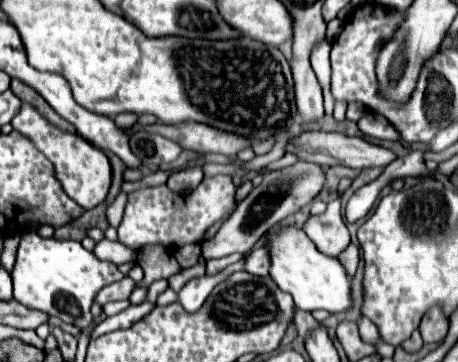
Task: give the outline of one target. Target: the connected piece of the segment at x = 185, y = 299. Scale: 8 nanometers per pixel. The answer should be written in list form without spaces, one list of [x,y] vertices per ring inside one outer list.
[[[243,260],[241,262],[237,262],[237,264],[233,264],[233,266],[227,266],[227,268],[223,268],[221,272],[217,272],[217,274],[205,274],[205,276],[201,276],[201,278],[193,278],[193,280],[189,280],[181,290],[179,290],[179,302],[181,302],[181,306],[187,310],[187,312],[197,312],[201,306],[203,306],[203,302],[207,300],[207,296],[211,294],[211,290],[217,286],[217,284],[221,284],[223,280],[227,280],[233,272],[237,272],[237,270],[243,270]]]

